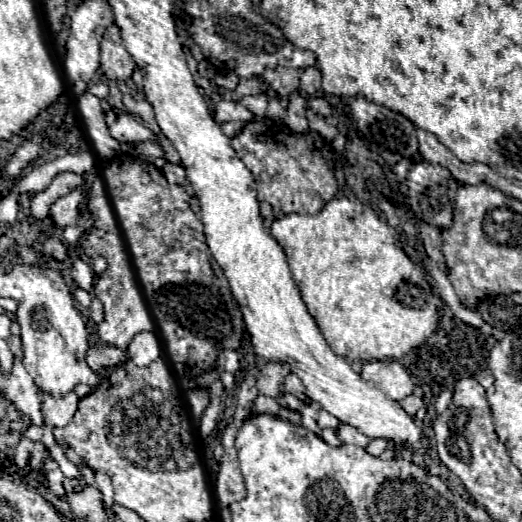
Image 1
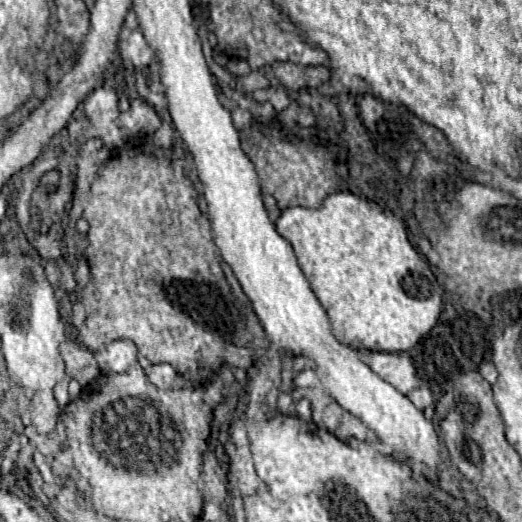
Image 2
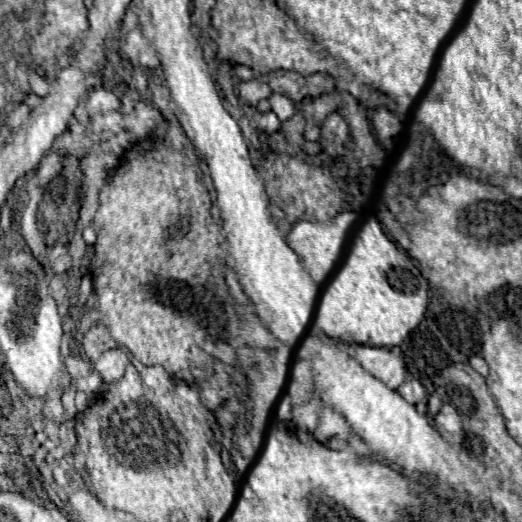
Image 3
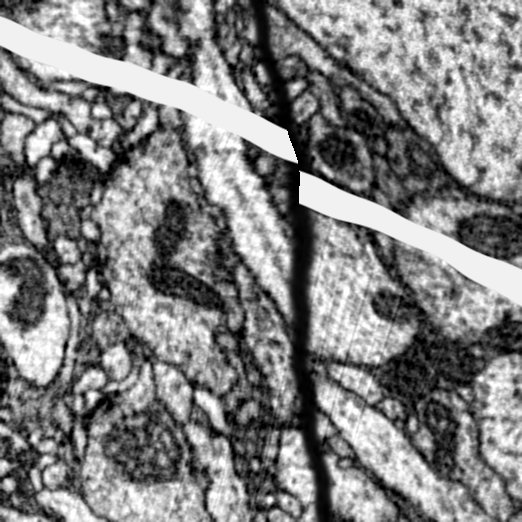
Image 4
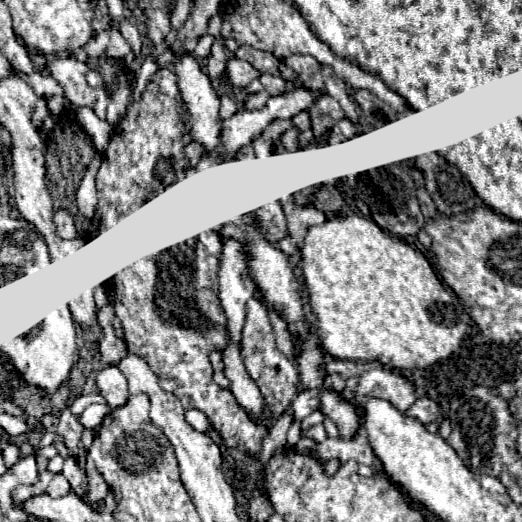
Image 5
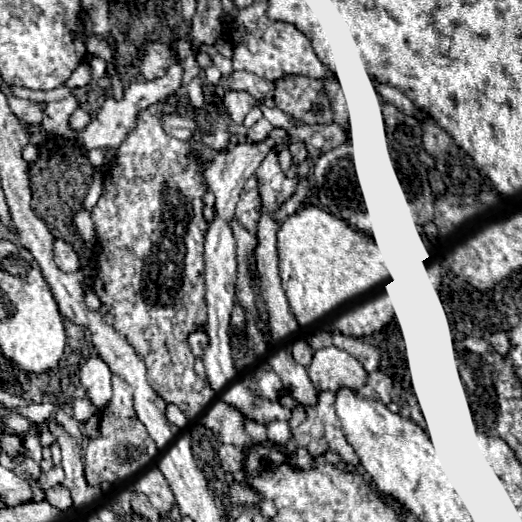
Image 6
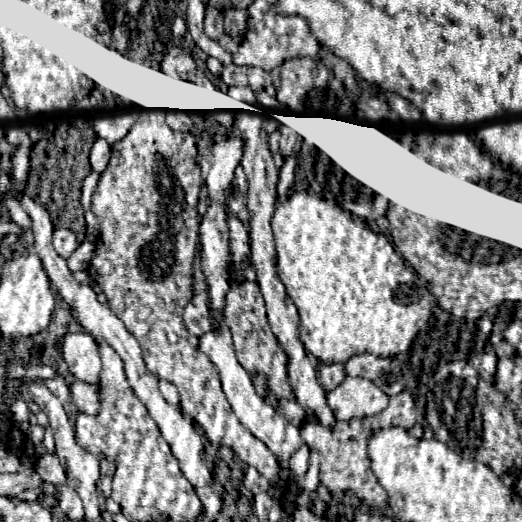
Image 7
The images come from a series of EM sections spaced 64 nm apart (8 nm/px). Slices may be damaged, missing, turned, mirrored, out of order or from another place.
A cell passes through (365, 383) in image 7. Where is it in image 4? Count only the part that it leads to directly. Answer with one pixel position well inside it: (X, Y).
(354, 379)

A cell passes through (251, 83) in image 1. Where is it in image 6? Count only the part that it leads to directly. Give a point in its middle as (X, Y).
(238, 103)

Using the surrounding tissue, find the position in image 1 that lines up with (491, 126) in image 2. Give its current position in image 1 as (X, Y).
(483, 130)

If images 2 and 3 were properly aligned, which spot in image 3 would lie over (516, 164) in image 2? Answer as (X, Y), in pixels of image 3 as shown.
(507, 159)

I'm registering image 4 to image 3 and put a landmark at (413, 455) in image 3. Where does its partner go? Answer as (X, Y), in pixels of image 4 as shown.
(391, 465)

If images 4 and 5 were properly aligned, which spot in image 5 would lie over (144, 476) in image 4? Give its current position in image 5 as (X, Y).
(141, 478)

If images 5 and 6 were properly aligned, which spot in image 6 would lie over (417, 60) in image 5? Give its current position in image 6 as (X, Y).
(450, 81)

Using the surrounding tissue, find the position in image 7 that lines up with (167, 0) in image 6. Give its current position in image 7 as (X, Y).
(176, 0)

